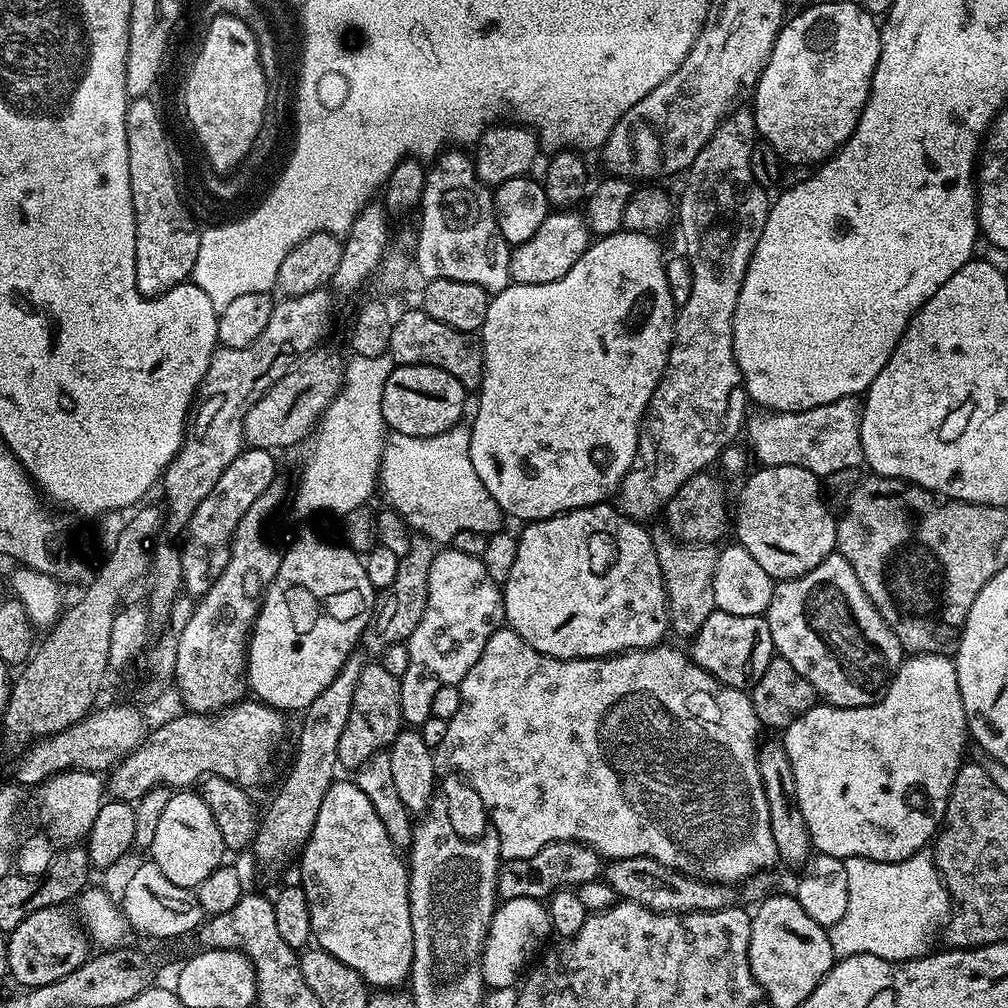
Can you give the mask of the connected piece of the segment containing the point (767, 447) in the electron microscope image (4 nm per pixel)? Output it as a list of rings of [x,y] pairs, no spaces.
[[[855,396],[838,398],[801,412],[760,410],[757,413],[748,424],[748,440],[761,465],[793,464],[821,478],[831,478],[864,464],[862,404]]]

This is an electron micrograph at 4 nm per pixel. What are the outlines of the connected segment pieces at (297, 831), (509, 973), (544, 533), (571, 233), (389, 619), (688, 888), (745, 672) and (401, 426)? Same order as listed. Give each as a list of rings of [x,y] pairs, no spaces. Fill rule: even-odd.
[[[356,654],[349,656],[347,662],[342,666],[342,670],[338,670],[334,682],[330,682],[330,686],[326,686],[326,690],[322,690],[322,694],[318,694],[318,698],[314,698],[314,702],[310,702],[310,706],[303,709],[304,725],[300,728],[300,745],[296,748],[296,761],[293,762],[292,769],[289,770],[288,777],[284,780],[284,789],[273,798],[268,813],[265,816],[263,813],[256,829],[256,838],[250,845],[250,852],[256,855],[257,866],[264,872],[270,872],[282,865],[287,860],[288,855],[291,854],[292,847],[295,844],[296,847],[301,845],[311,836],[312,827],[318,818],[318,806],[322,806],[322,798],[326,794],[326,790],[330,790],[330,786],[337,779],[338,742],[342,738],[346,718],[350,718],[350,706],[354,702],[354,690],[358,686],[358,678],[365,666],[365,661],[359,660],[358,657],[359,655]]]
[[[514,898],[503,901],[489,924],[488,939],[481,954],[480,966],[484,971],[485,985],[489,989],[513,987],[525,971],[524,963],[527,962],[528,956],[534,955],[536,951],[539,953],[540,943],[552,935],[552,917],[548,915],[547,907],[540,900]]]
[[[611,503],[592,504],[588,508],[575,508],[569,512],[559,512],[545,520],[533,520],[525,523],[518,532],[516,545],[518,554],[514,554],[514,566],[510,566],[508,579],[503,581],[504,619],[507,627],[523,638],[534,650],[559,660],[589,660],[595,656],[615,656],[618,652],[630,652],[634,648],[654,648],[661,643],[664,635],[669,635],[668,592],[664,588],[664,575],[656,557],[656,547],[651,531],[643,523],[631,520]]]
[[[552,210],[534,234],[526,242],[512,248],[510,274],[513,284],[541,284],[542,282],[558,282],[578,258],[588,249],[590,229],[587,219],[576,210]]]
[[[427,538],[413,539],[406,555],[400,557],[396,578],[390,586],[379,591],[376,606],[362,637],[362,648],[379,656],[390,645],[405,643],[415,626],[421,621],[429,588],[429,572],[435,559],[433,541]]]
[[[635,856],[611,861],[603,869],[602,876],[612,883],[611,891],[621,901],[641,904],[655,912],[717,912],[733,903],[732,896],[728,893],[731,891],[710,884],[707,880],[699,880],[697,876],[675,872],[672,868],[662,866],[662,862],[658,862],[652,856]]]
[[[719,610],[712,612],[710,618],[702,622],[702,630],[696,632],[691,644],[692,661],[731,688],[747,689],[755,684],[774,658],[770,626],[763,615],[742,617]]]
[[[401,364],[393,367],[382,390],[382,414],[385,425],[392,432],[401,432],[407,436],[442,434],[447,428],[455,428],[461,423],[464,395],[466,395],[466,389],[462,381],[451,376],[446,370],[435,368],[432,364]]]

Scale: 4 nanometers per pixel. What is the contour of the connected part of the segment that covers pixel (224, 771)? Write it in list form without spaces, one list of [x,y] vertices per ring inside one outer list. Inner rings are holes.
[[[250,698],[215,715],[189,713],[159,725],[153,736],[151,733],[122,761],[122,768],[132,772],[133,797],[145,796],[161,786],[184,790],[203,781],[205,776],[221,776],[249,786],[263,774],[272,750],[283,736],[283,718],[277,709]]]

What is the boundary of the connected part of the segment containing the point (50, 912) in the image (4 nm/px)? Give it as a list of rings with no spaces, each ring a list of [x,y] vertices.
[[[60,906],[33,908],[16,929],[7,933],[8,972],[25,989],[41,988],[66,978],[74,970],[89,963],[90,937],[72,916]]]

